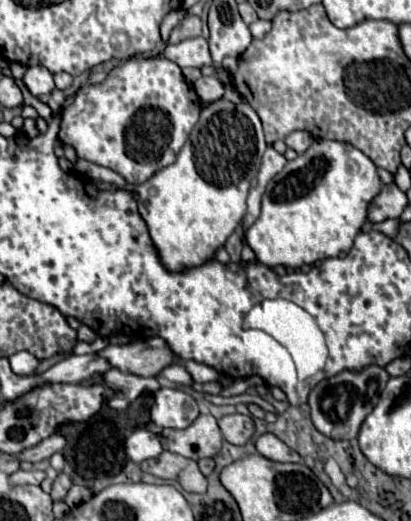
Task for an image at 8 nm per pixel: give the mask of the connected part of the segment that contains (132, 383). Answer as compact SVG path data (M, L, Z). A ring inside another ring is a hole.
M111 368L109 372L103 374L105 384L117 394L115 398L109 398L107 404L115 410L125 410L129 406L131 400L135 400L139 394L143 392L157 392L159 390L159 382L157 378L143 378L137 374L125 374L117 368ZM123 394L123 396L119 396Z

